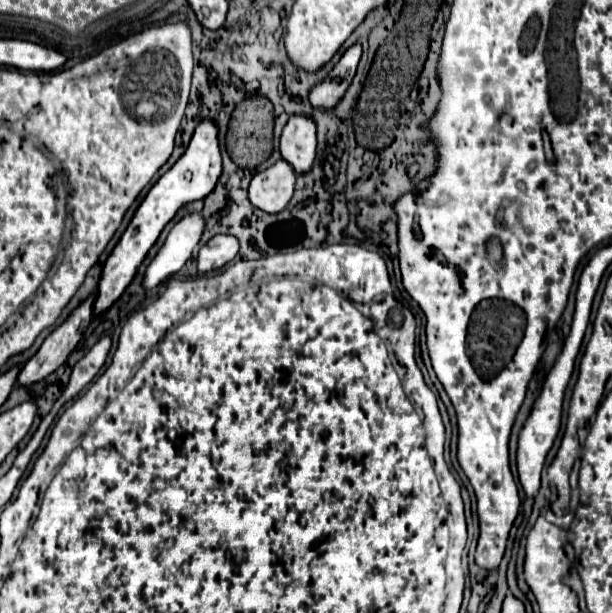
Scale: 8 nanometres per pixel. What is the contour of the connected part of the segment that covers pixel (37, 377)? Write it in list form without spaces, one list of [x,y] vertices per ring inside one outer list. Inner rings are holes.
[[[89,295],[85,303],[81,303],[77,309],[71,311],[71,315],[43,341],[41,349],[23,365],[17,383],[29,385],[41,381],[49,373],[53,373],[61,363],[67,361],[67,355],[77,347],[83,331],[91,323],[93,305],[95,295]]]

